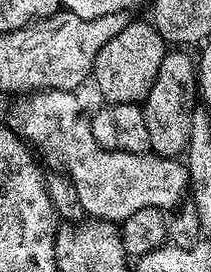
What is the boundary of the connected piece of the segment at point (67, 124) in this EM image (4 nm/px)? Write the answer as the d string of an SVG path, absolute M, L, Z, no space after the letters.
M46 89L36 91L24 105L24 131L44 151L48 157L56 156L64 164L72 185L76 188L76 197L89 218L100 218L115 223L123 223L134 211L154 207L165 211L180 201L189 188L188 171L179 160L171 157L157 157L155 153L125 153L122 149L101 147L92 137L91 122L80 114L77 94L67 89Z

